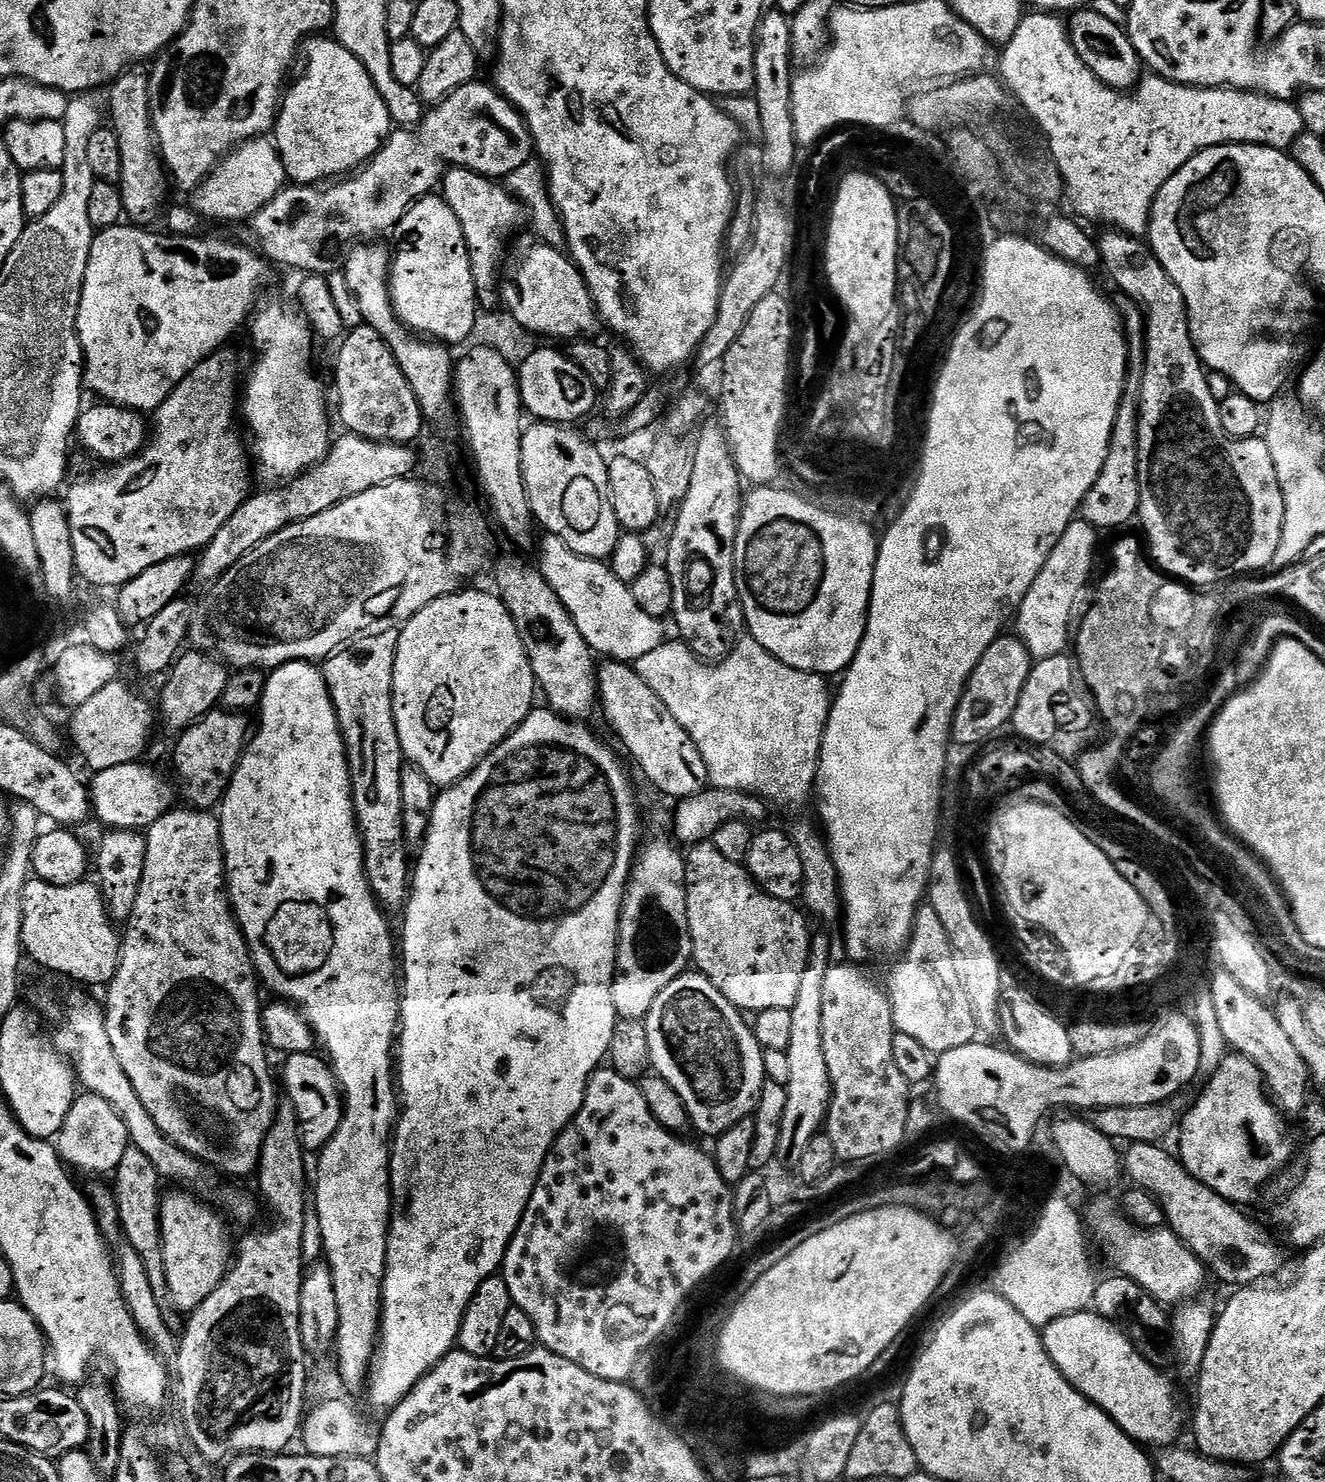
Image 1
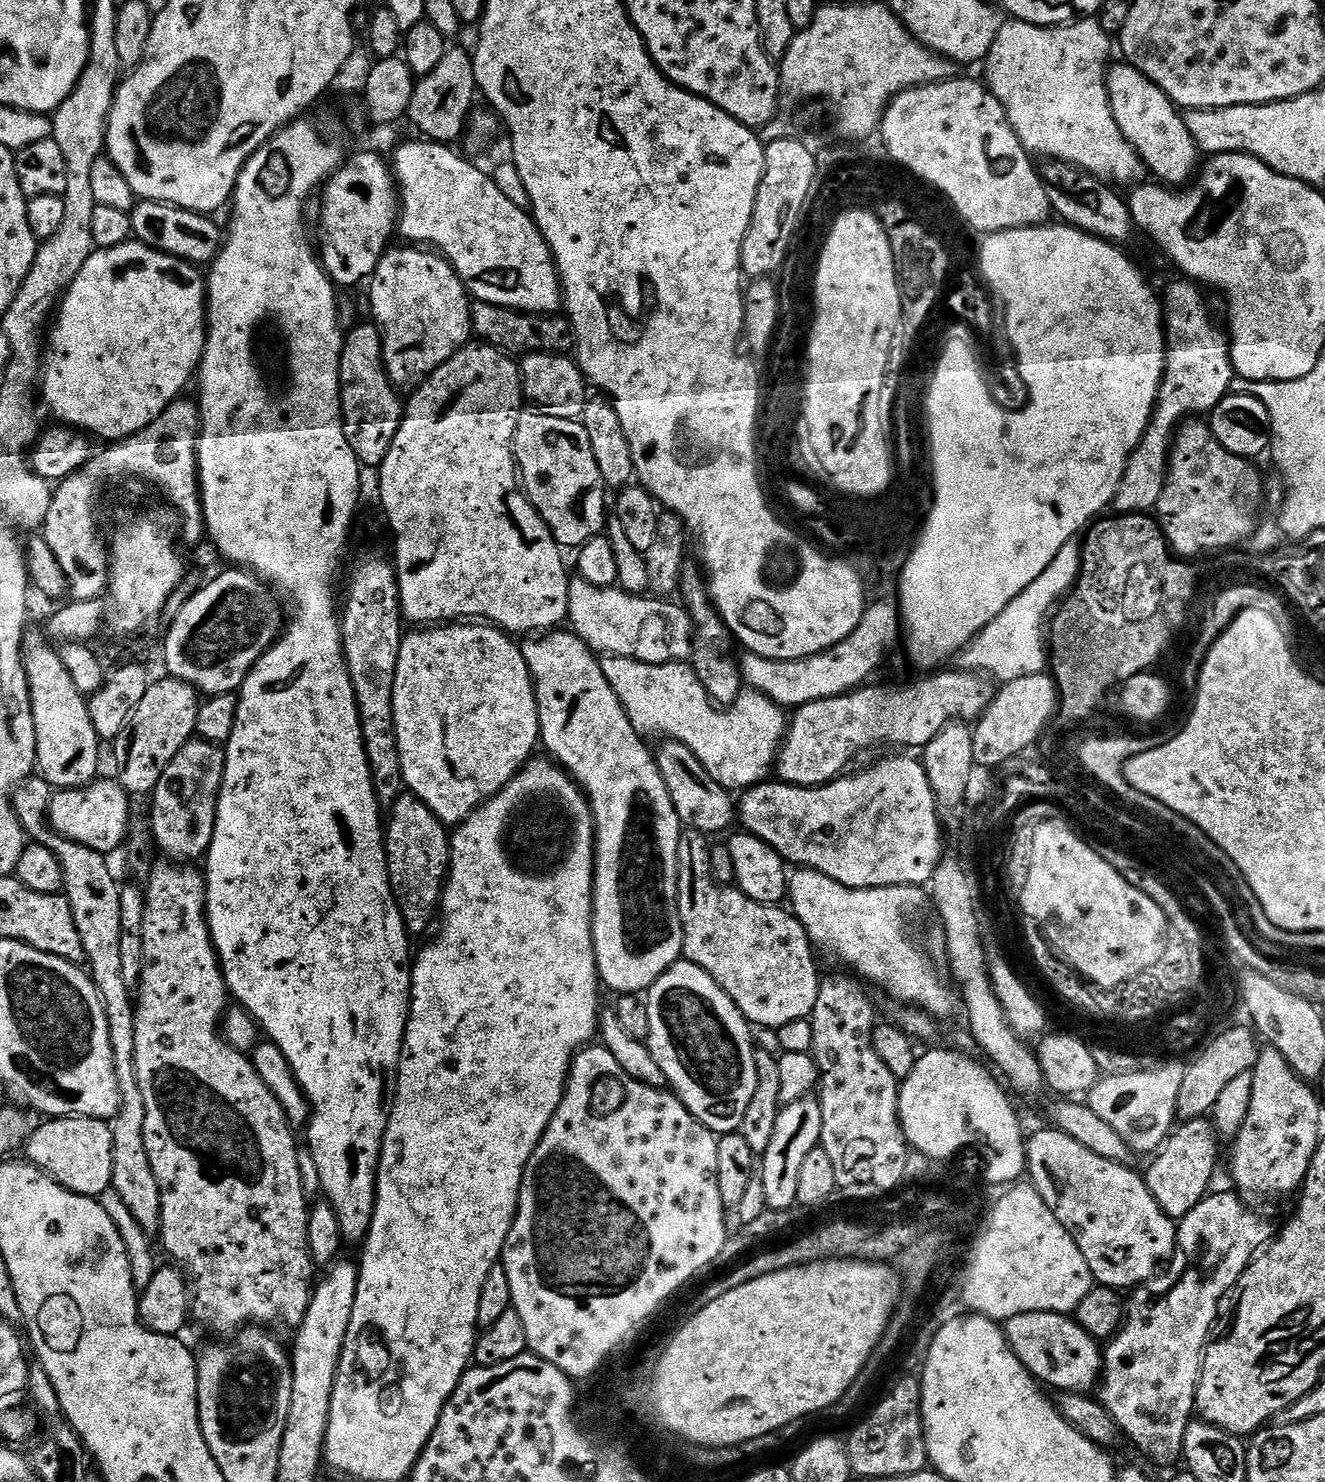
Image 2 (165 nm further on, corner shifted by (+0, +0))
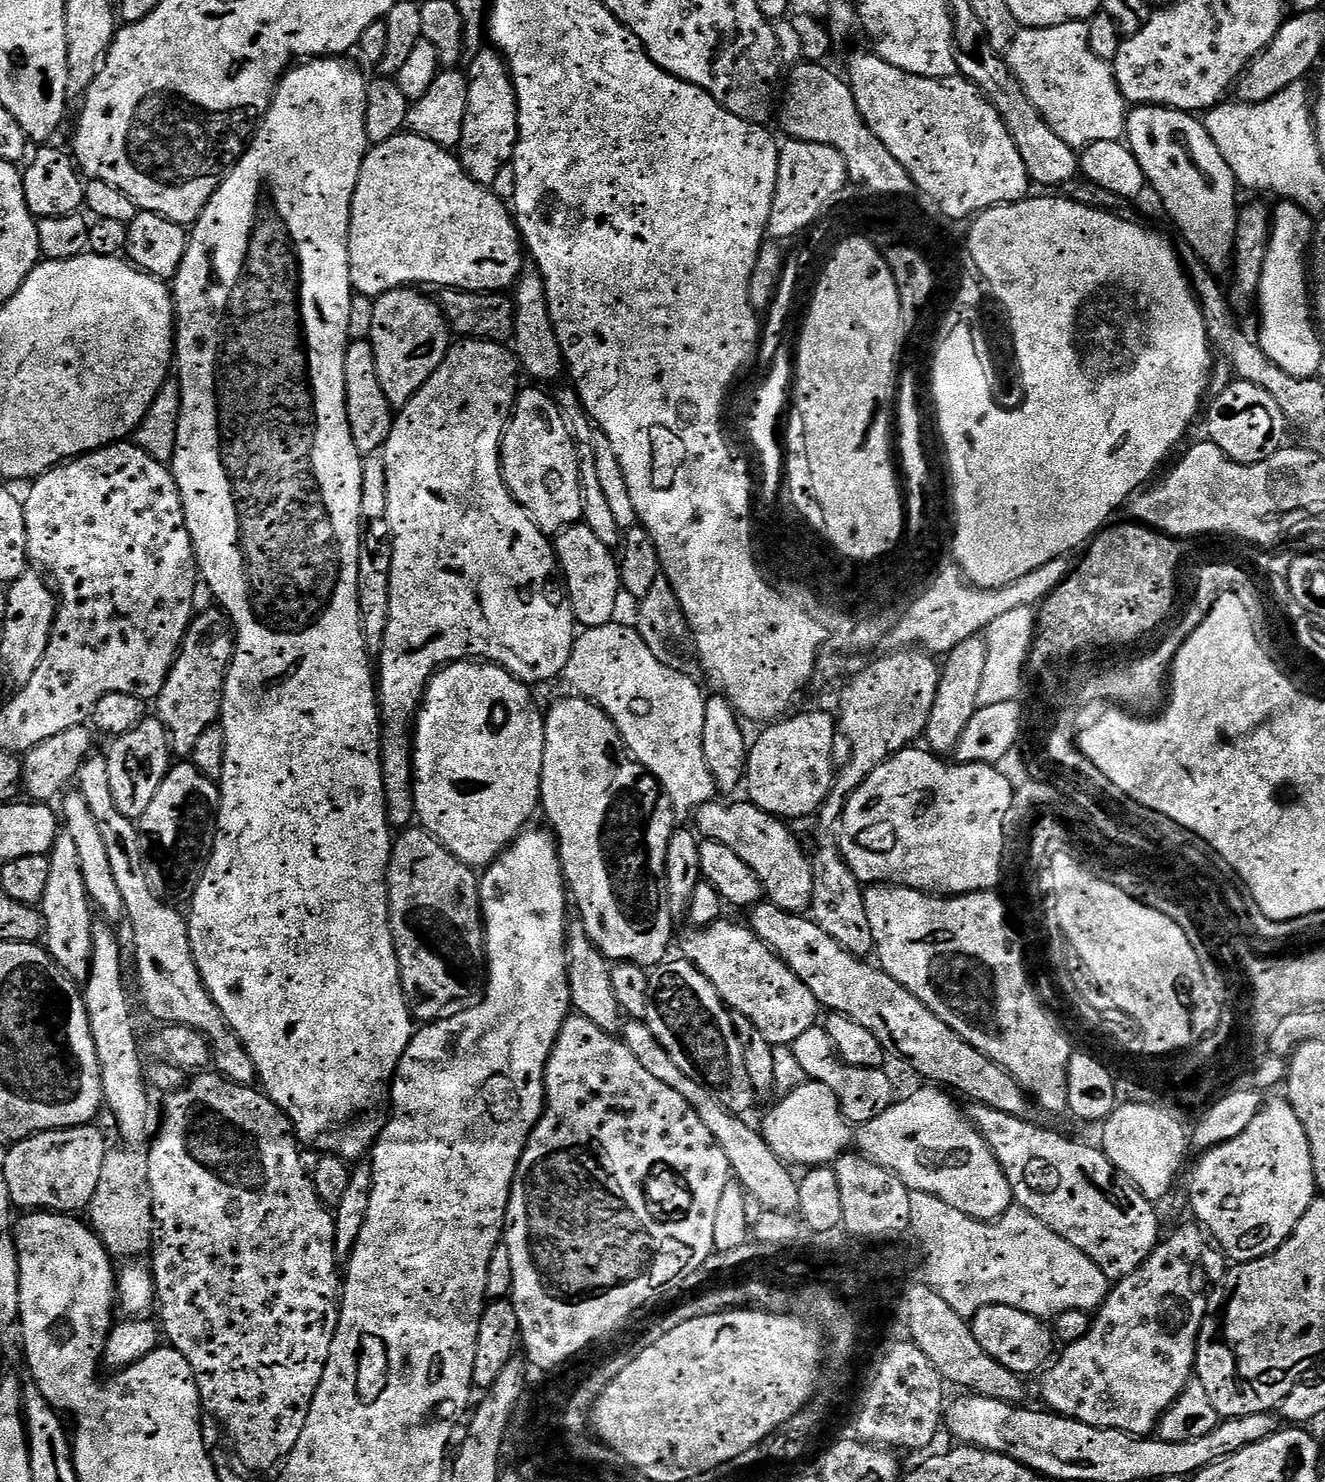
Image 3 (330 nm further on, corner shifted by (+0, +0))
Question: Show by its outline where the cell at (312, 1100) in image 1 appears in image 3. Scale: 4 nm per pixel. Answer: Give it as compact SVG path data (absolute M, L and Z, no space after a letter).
M93 754L84 761L83 766L80 767L78 791L86 800L90 812L98 824L98 830L102 834L103 843L106 846L107 857L110 858L111 873L114 874L114 879L118 882L119 893L122 894L126 920L132 923L132 944L136 947L136 976L140 979L140 994L144 998L144 1004L148 1007L149 1014L156 1020L164 1020L165 1025L184 1025L196 1028L212 1046L212 1064L219 1075L223 1076L225 1080L233 1080L235 1084L255 1085L258 1080L256 1067L246 1046L238 1038L236 1031L226 1022L222 1010L218 1010L218 1006L212 1001L212 995L208 993L202 982L190 946L187 919L183 915L179 916L172 909L175 907L171 903L156 896L150 886L150 878L146 878L144 842L140 839L140 829L137 821L126 818L126 814L122 814L122 810L118 810L118 806L114 802L114 793L110 791L110 766L107 755Z

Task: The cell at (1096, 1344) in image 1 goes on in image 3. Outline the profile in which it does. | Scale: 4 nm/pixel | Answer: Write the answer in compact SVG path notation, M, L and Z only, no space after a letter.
M997 1304L986 1305L970 1320L973 1336L986 1354L1017 1374L1036 1371L1039 1373L1049 1363L1053 1355L1054 1336L1049 1325L1047 1328L1044 1324L1047 1323L1039 1316L1031 1316L1022 1310L1014 1310L1014 1306L998 1306Z

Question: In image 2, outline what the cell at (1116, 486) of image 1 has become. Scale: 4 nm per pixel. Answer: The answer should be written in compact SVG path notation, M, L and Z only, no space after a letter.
M1179 279L1162 292L1170 335L1160 398L1148 423L1148 432L1128 459L1126 474L1114 501L1115 511L1125 516L1148 514L1155 509L1168 477L1168 456L1172 452L1177 428L1189 418L1204 418L1211 414L1218 402L1230 395L1232 381L1237 379L1236 368L1232 365L1232 341L1227 331L1216 325L1204 297L1205 289L1195 282Z

